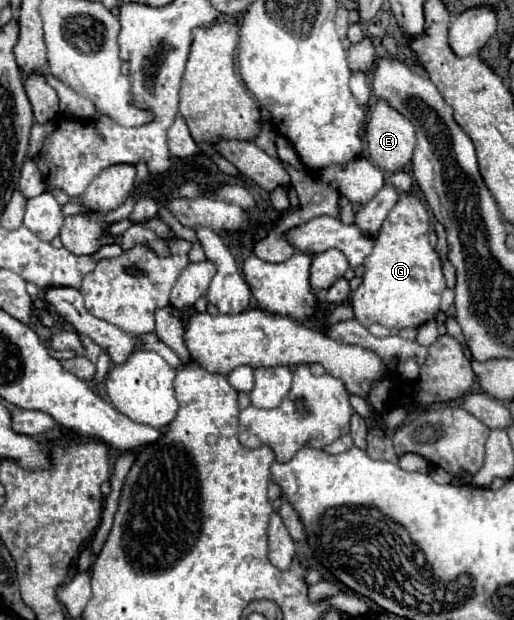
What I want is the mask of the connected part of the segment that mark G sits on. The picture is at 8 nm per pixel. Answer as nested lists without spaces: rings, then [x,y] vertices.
[[[400,194],[400,202],[390,210],[378,232],[372,254],[364,260],[364,280],[352,294],[354,318],[364,324],[382,324],[386,328],[418,328],[440,310],[440,296],[446,288],[436,250],[428,242],[431,223],[425,203]]]

